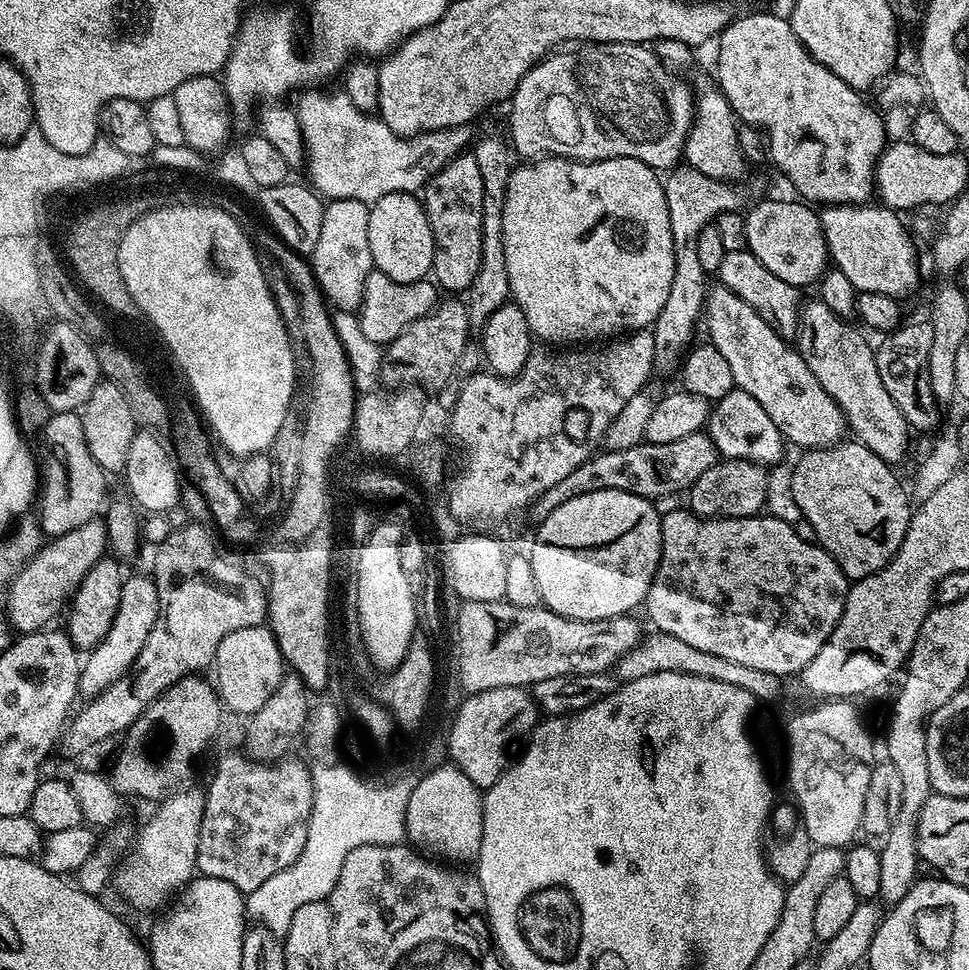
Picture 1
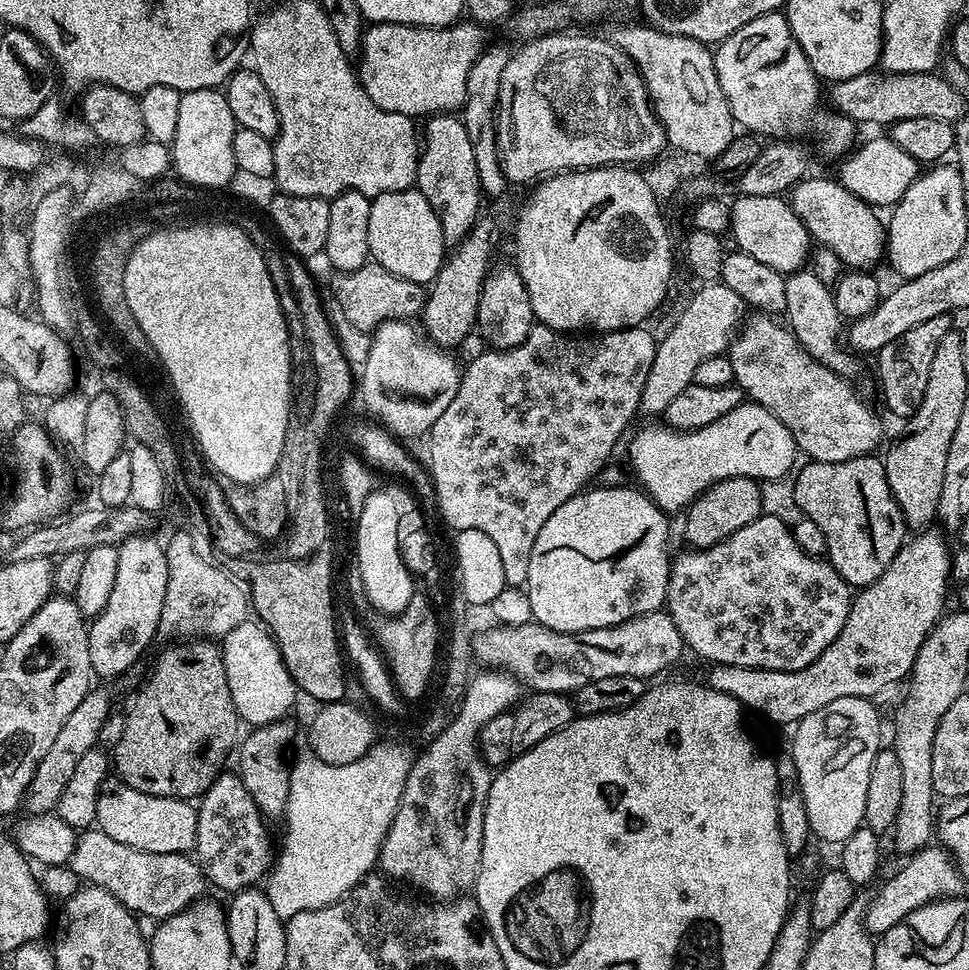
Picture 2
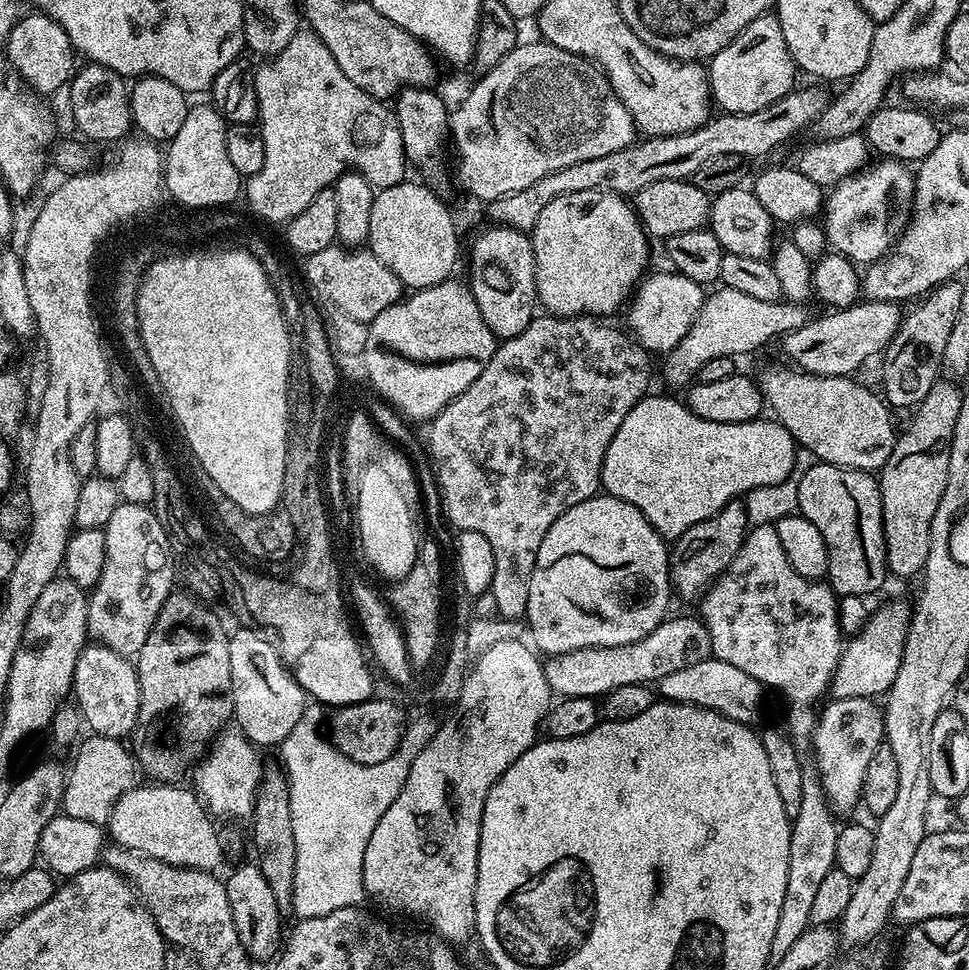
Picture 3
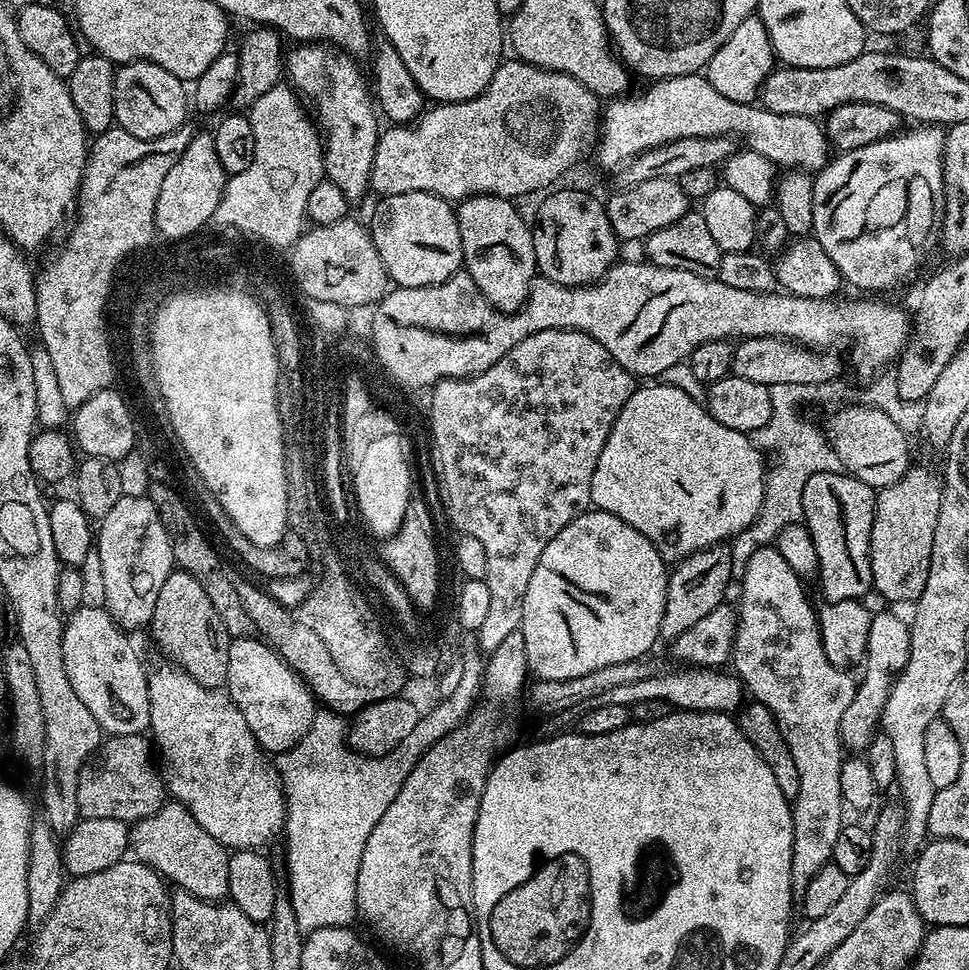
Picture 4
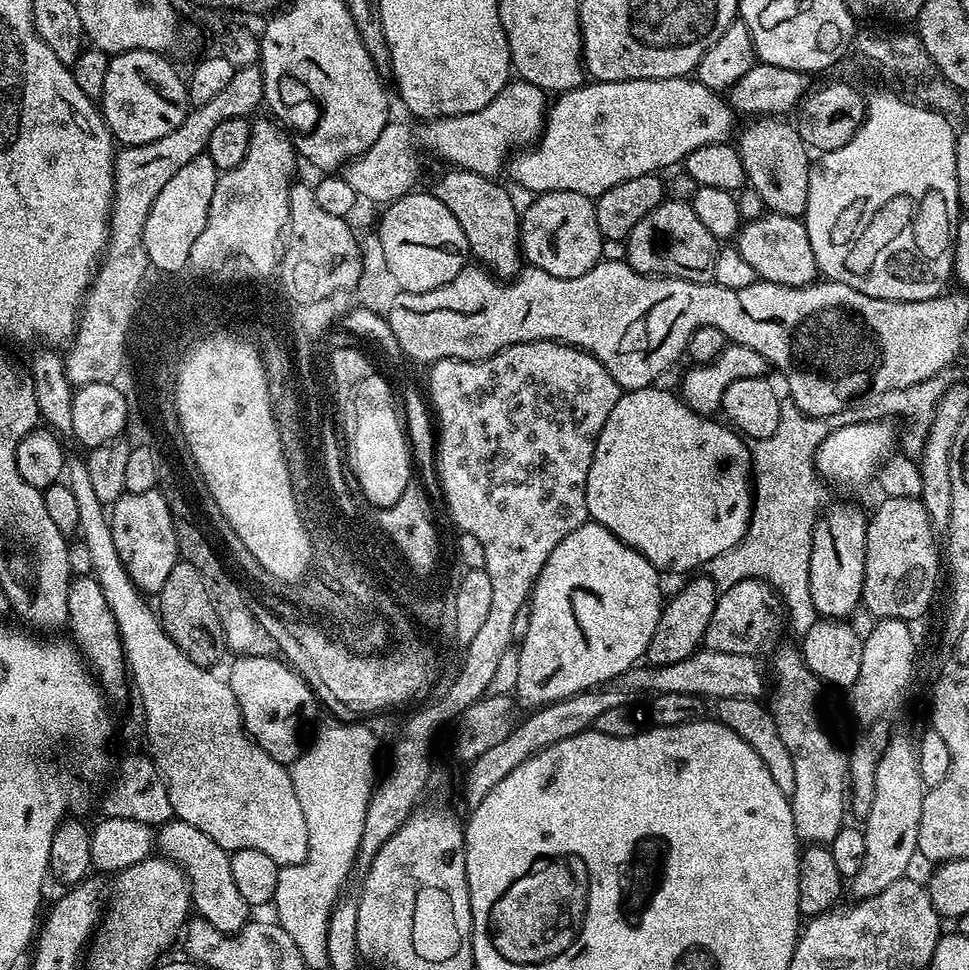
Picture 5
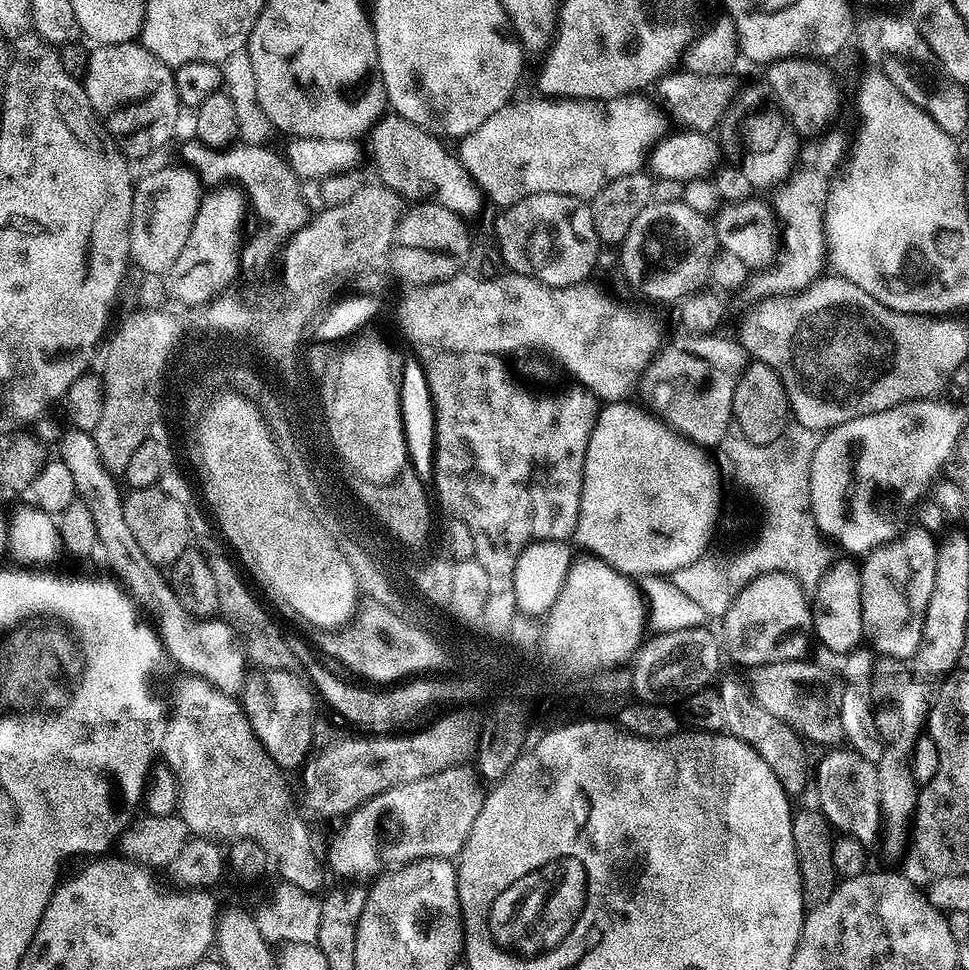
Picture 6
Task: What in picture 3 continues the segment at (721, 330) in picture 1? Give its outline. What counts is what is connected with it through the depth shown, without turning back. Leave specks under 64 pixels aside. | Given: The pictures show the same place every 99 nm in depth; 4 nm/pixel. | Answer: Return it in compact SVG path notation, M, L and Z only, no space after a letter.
M780 364L770 365L758 376L760 393L770 412L772 408L771 415L794 437L797 445L805 447L821 463L878 472L896 444L889 405L852 376L819 376Z

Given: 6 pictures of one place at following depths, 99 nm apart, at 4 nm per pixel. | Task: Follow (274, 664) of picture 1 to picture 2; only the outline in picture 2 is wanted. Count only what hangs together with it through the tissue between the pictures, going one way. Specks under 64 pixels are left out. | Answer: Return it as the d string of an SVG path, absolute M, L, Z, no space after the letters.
M249 618L242 622L242 626L227 629L223 640L226 682L230 682L230 698L234 698L241 721L248 726L259 726L285 719L298 697L298 689L268 628Z

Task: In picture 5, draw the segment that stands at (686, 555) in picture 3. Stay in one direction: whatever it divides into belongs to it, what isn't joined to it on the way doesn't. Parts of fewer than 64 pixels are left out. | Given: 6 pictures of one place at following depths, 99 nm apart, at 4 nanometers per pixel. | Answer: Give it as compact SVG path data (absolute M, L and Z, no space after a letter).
M704 574L685 580L688 581L669 600L667 597L666 603L660 609L658 626L654 630L654 638L650 638L650 646L646 653L649 665L666 666L682 662L693 656L704 644L706 626L710 626L710 618L714 618L718 589L714 581L709 580Z

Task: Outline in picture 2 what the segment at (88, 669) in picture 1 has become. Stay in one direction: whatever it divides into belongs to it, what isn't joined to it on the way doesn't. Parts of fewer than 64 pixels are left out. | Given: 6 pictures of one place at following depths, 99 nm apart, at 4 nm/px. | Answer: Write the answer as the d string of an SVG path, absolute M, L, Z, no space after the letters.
M152 534L129 537L119 546L118 574L114 590L106 606L88 624L90 666L97 677L120 676L140 660L140 655L157 639L158 622L162 618L162 602L166 602L166 578L170 563L169 553Z

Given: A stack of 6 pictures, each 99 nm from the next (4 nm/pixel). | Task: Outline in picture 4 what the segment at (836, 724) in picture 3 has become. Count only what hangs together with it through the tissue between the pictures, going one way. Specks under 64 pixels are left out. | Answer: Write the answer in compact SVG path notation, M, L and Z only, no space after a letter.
M876 612L870 622L869 642L866 659L863 661L864 680L857 687L854 694L854 702L850 702L850 706L846 709L846 714L842 714L842 722L840 723L840 742L845 749L859 748L864 750L871 743L872 737L880 728L880 715L886 706L886 698L892 689L892 682L896 679L896 675L906 666L906 658L910 658L910 624L907 619L904 620L900 616L895 616L892 612Z

